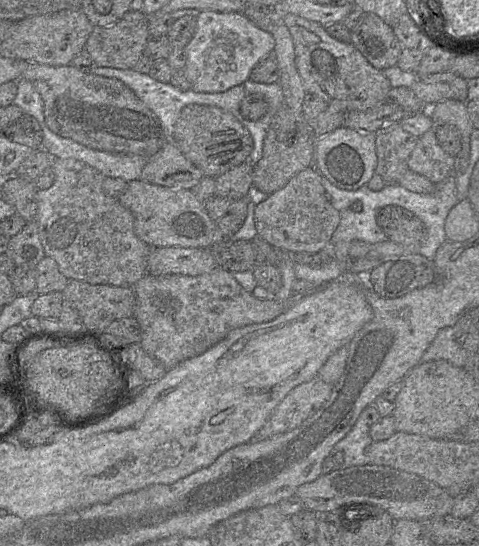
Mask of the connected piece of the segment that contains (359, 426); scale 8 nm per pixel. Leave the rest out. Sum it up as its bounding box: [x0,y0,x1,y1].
[333,409,373,468]

